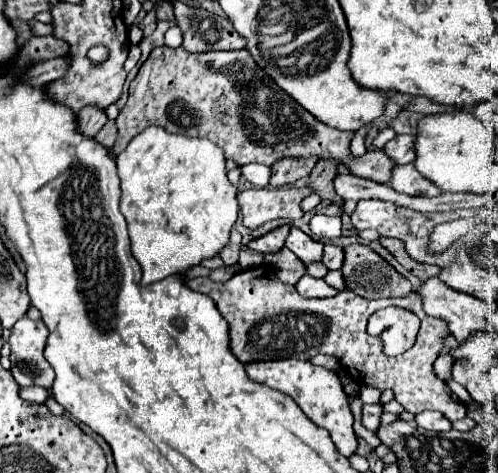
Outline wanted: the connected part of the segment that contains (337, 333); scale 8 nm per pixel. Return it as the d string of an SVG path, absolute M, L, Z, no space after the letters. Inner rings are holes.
M269 265L239 271L225 283L215 283L209 277L195 277L187 285L193 291L209 295L217 309L223 309L223 319L229 325L231 351L243 365L271 359L309 361L315 353L333 355L349 369L349 375L357 383L377 387L379 391L391 389L405 411L413 415L425 409L441 411L449 421L457 421L467 415L465 403L453 397L453 391L433 371L433 361L445 347L443 339L449 337L447 323L427 315L423 311L423 301L415 291L407 297L371 301L345 289L331 299L305 299L297 293L295 285L281 283ZM389 305L411 309L421 319L421 329L413 349L405 351L401 357L387 357L383 347L377 345L377 339L367 333L367 317Z

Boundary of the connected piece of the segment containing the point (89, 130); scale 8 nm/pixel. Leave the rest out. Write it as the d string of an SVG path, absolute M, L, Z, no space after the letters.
M83 107L77 119L77 129L79 133L87 135L87 137L95 137L97 131L107 123L107 117L103 111L95 111L95 107Z

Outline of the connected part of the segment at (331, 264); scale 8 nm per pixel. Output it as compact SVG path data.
M325 245L323 265L327 265L329 269L341 269L343 267L343 247L339 247L339 245Z

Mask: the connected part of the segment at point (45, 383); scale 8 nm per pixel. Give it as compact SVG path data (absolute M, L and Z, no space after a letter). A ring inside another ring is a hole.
M23 317L23 319L19 319L13 325L11 337L9 337L9 345L11 345L11 373L13 373L13 377L15 377L15 381L19 385L39 385L39 387L45 387L45 389L49 389L53 385L53 381L55 381L53 367L43 357L47 335L49 335L49 331L47 331L47 327L45 327L45 323L41 319L33 321L29 317Z

